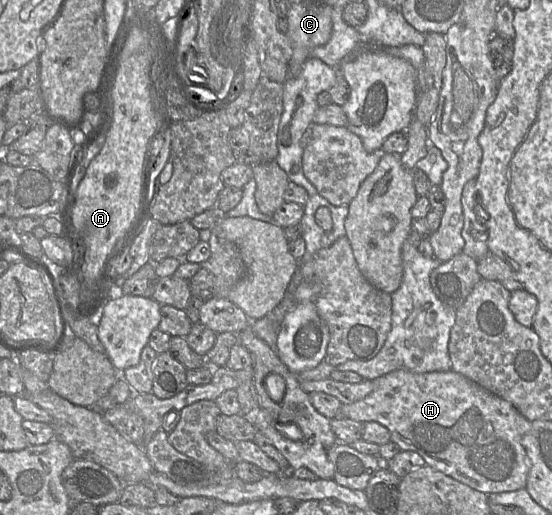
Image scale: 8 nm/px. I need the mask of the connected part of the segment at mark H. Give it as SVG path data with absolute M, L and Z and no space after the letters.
M397 369L373 380L373 391L365 398L351 404L342 404L338 417L348 418L362 423L378 422L385 426L391 434L391 441L396 443L401 451L413 451L425 460L426 465L441 471L447 476L486 495L515 491L526 488L529 473L529 462L525 448L522 445L523 436L530 430L531 421L527 420L511 403L483 389L463 375L450 370L445 372L416 373L407 369Z

